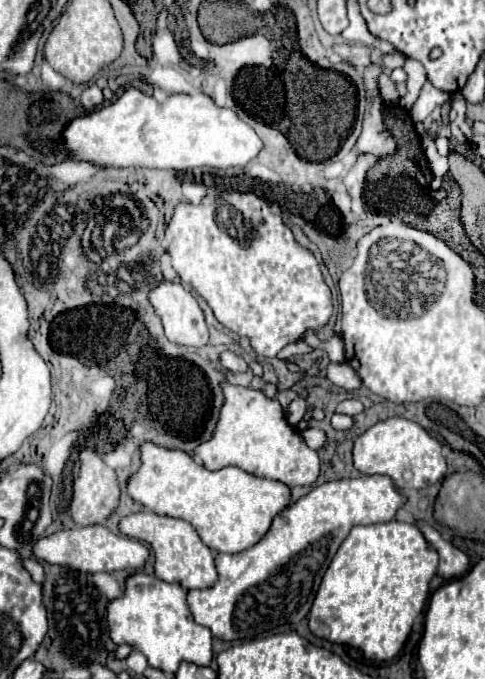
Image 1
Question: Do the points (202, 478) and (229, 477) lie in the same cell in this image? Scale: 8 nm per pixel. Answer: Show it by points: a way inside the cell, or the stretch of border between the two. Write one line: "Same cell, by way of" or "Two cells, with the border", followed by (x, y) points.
Same cell, by way of (217, 488)

